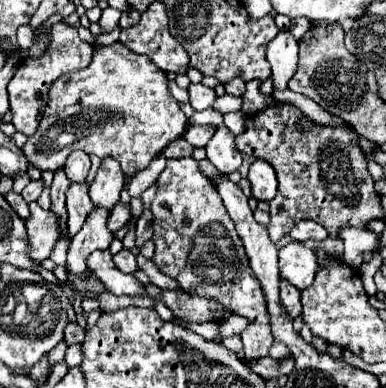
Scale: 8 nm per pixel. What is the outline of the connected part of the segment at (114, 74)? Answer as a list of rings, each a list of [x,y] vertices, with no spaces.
[[[115,41],[113,45],[97,45],[93,53],[93,61],[89,67],[81,71],[67,73],[65,77],[59,77],[51,91],[49,91],[49,105],[41,117],[39,129],[23,147],[23,153],[27,161],[41,171],[49,169],[55,171],[57,167],[65,165],[65,159],[71,151],[83,149],[89,155],[97,155],[99,159],[113,157],[121,163],[121,169],[125,177],[135,177],[139,171],[147,169],[149,163],[163,153],[173,141],[183,137],[187,129],[187,117],[181,111],[175,97],[169,93],[167,77],[149,57],[141,57],[139,53],[133,53],[129,47],[121,45],[121,41]]]

